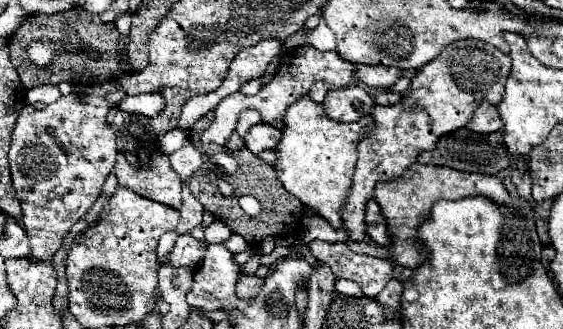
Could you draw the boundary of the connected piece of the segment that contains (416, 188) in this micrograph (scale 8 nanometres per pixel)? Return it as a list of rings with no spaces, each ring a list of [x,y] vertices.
[[[412,164],[402,172],[400,178],[390,182],[378,182],[374,198],[382,208],[382,214],[386,216],[388,230],[392,234],[392,246],[390,250],[396,256],[396,262],[408,268],[418,268],[426,262],[426,246],[418,240],[418,228],[420,224],[430,216],[432,206],[438,200],[460,200],[470,196],[486,196],[494,200],[498,206],[514,208],[512,198],[508,190],[504,188],[502,180],[498,176],[486,176],[486,174],[470,174],[446,166],[430,166],[430,164]]]

